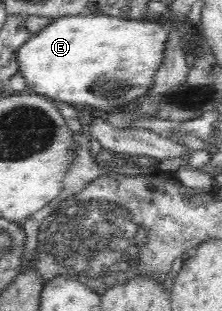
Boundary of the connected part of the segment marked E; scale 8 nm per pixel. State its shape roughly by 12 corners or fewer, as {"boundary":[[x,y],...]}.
{"boundary":[[55,18],[27,92],[113,112],[150,93],[167,18]]}

